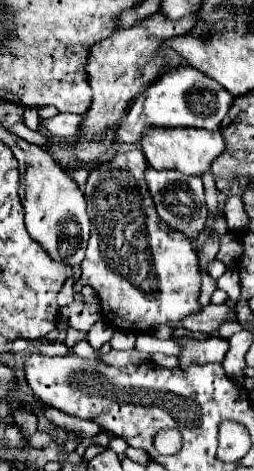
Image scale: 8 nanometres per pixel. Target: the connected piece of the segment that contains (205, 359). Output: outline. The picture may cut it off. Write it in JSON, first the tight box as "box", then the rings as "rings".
{"box":[177,337,227,367],"rings":[[[181,337],[177,343],[181,347],[181,355],[179,355],[181,367],[221,363],[227,353],[227,341],[221,337],[207,337],[207,339]]]}

